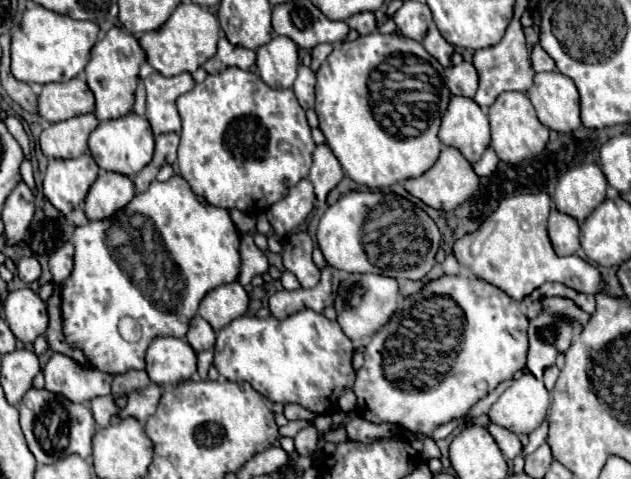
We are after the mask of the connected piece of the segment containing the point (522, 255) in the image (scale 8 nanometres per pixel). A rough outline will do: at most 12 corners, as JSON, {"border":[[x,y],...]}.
{"border":[[549,194],[505,198],[453,244],[457,262],[521,302],[543,282],[603,292],[557,256]]}

